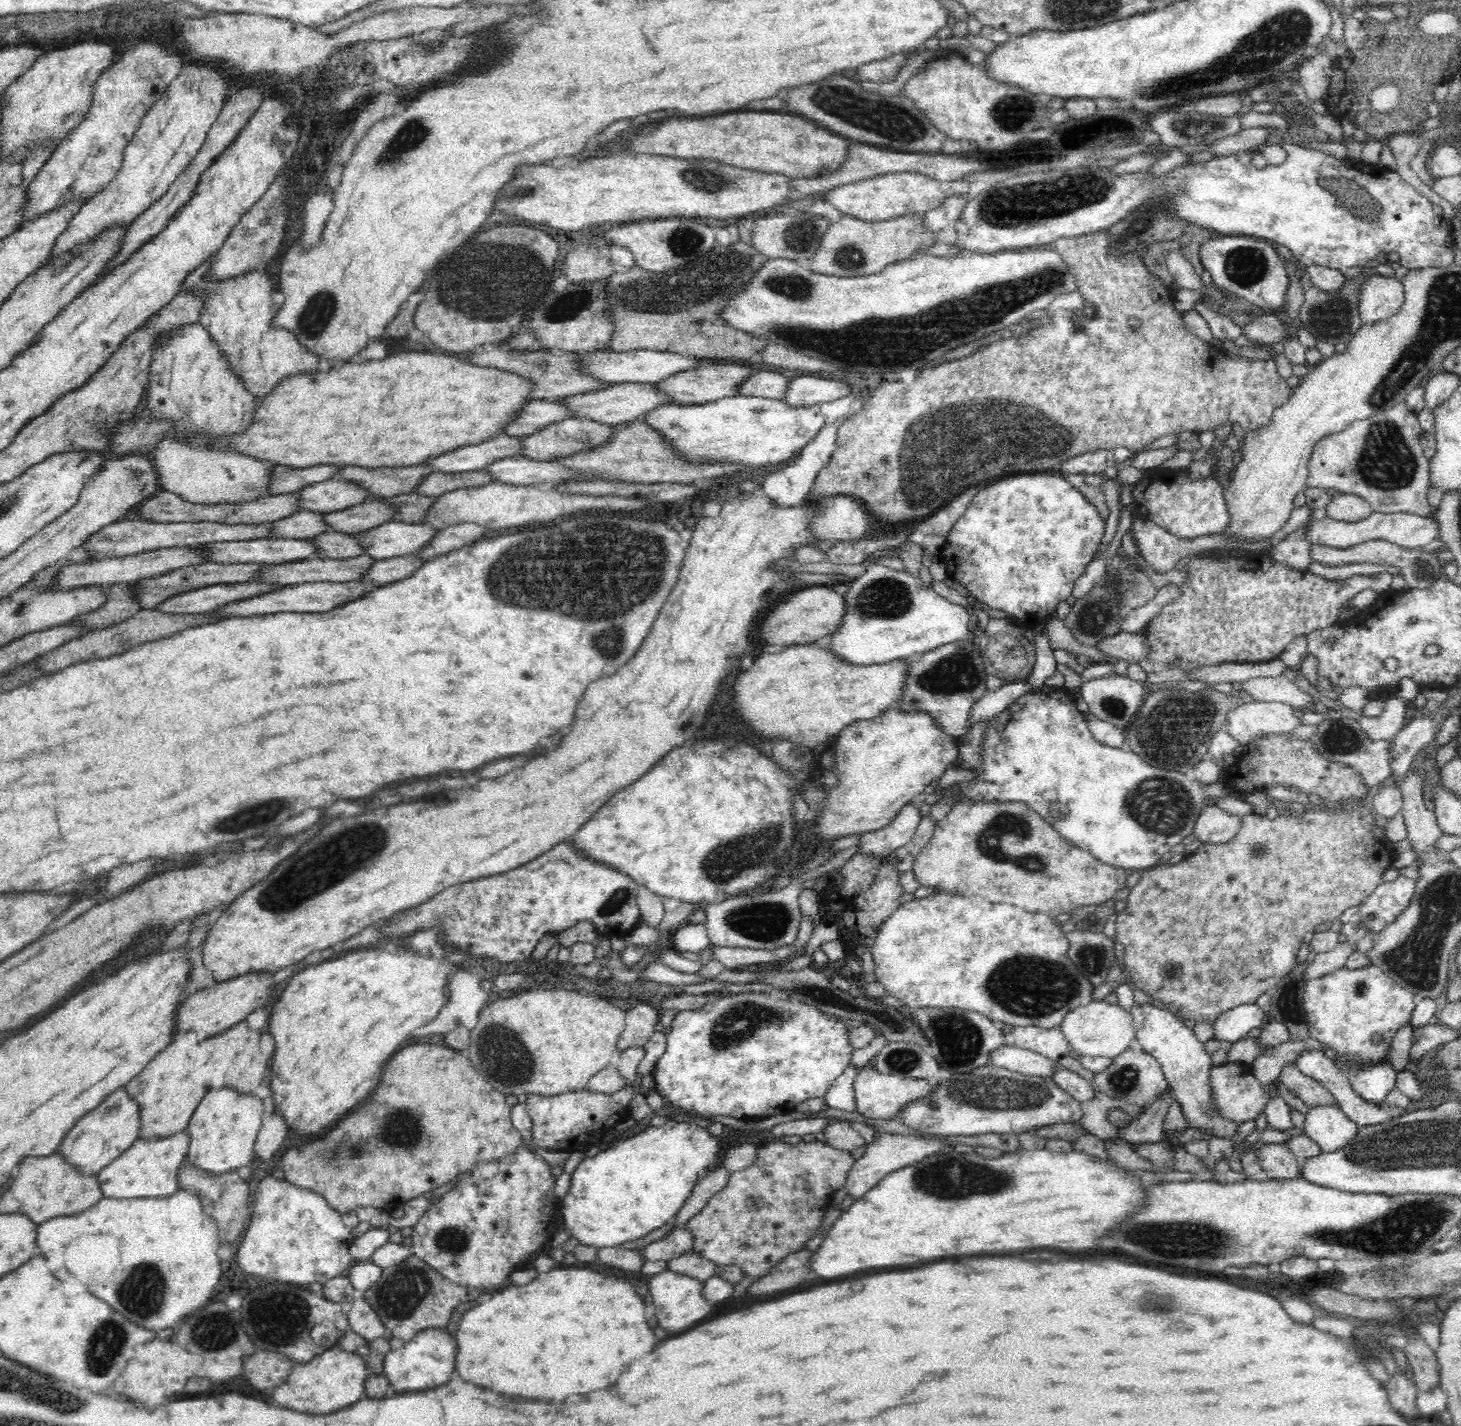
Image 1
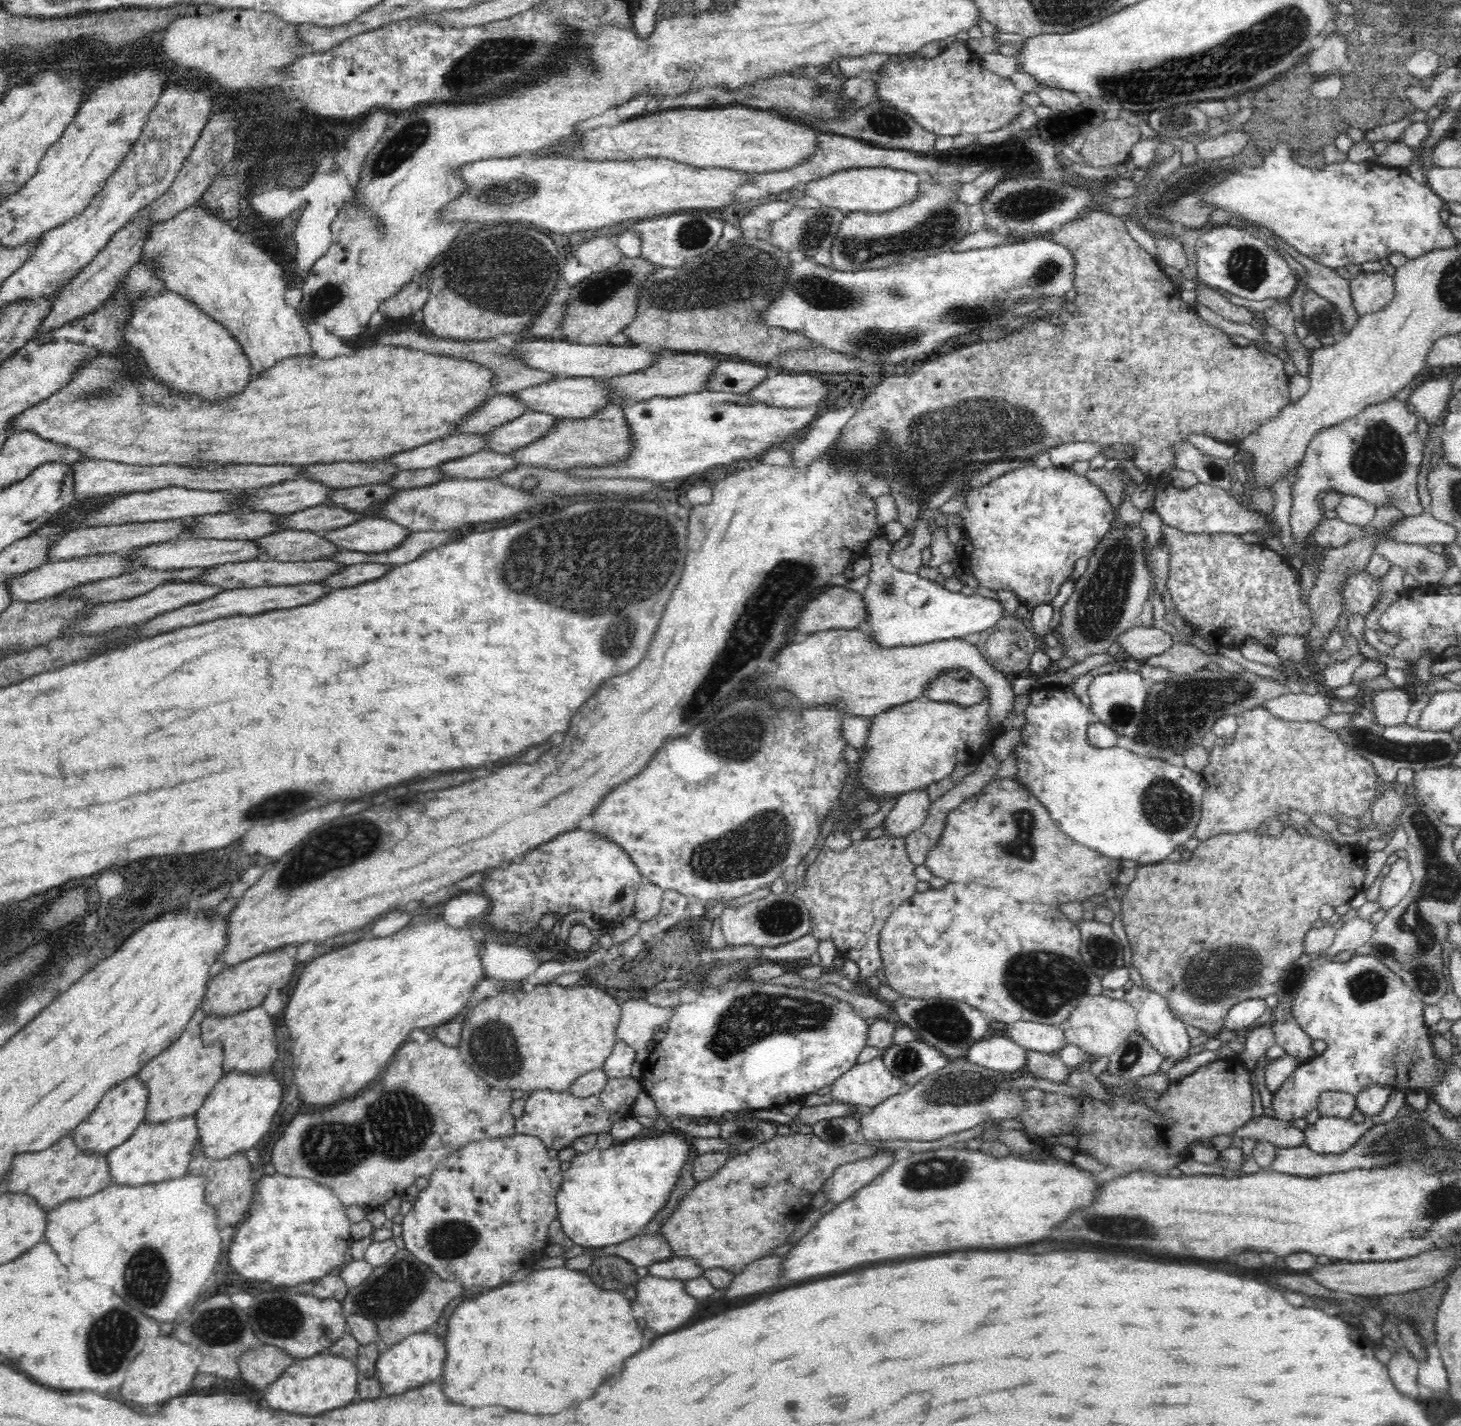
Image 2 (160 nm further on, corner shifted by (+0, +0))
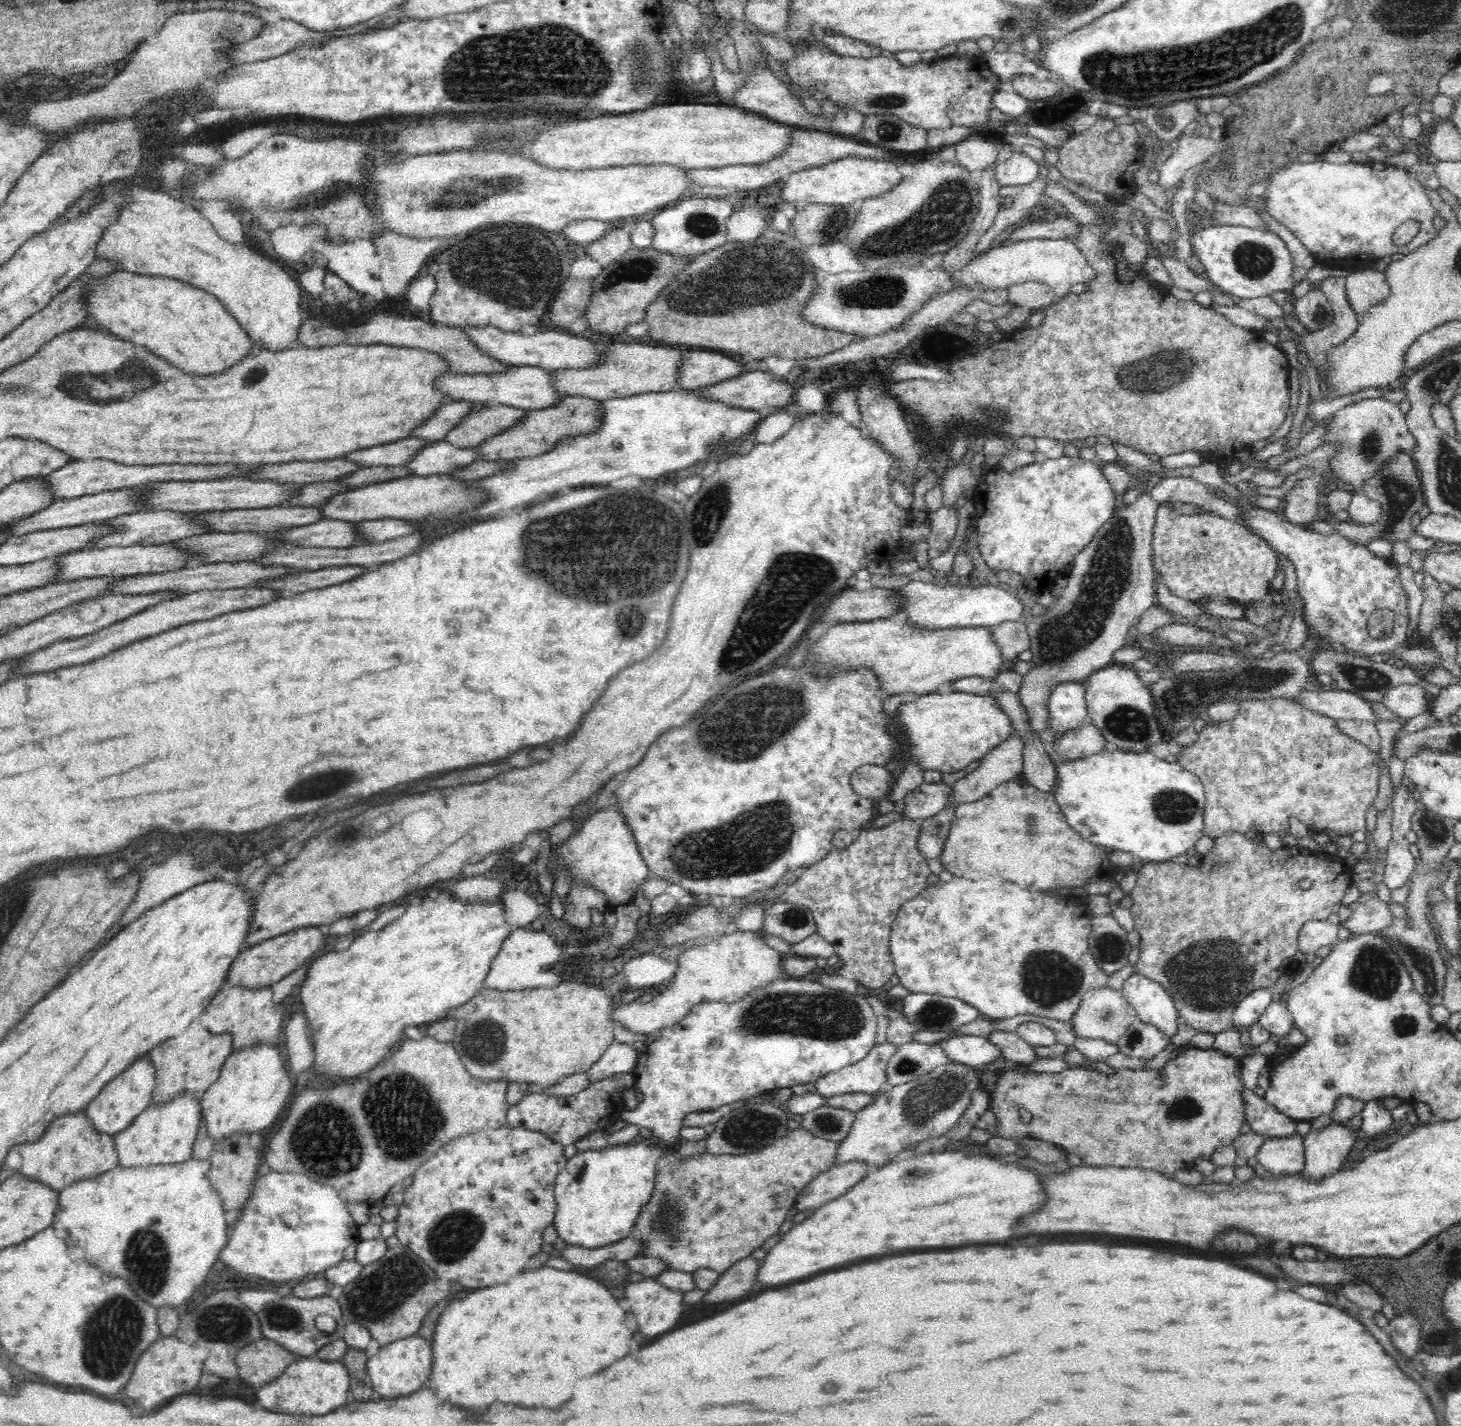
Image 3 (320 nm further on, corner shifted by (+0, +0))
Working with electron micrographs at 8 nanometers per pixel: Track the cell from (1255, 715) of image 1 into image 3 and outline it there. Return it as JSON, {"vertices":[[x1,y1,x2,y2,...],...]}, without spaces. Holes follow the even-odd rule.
{"vertices":[[1309,686,1307,691,1300,692,1296,698,1303,708,1334,718,1336,721,1360,720,1374,723,1378,721,1368,700,1342,689,1333,687,1324,691,1321,687]]}

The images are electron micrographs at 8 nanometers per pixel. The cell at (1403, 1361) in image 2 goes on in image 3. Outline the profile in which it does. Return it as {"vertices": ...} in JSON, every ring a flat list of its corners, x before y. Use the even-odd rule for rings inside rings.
{"vertices":[[1406,1312,1400,1316,1394,1315,1390,1320,1392,1328,1392,1342,1396,1348,1404,1352,1406,1358,1412,1358,1418,1352,1418,1342,1420,1342,1420,1322,1414,1314]]}

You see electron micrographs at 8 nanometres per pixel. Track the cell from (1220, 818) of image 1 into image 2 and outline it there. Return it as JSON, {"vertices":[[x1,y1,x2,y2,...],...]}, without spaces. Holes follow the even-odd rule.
{"vertices":[[1262,706,1244,712,1236,719,1238,729,1234,742,1225,745,1219,741,1208,753,1210,762,1200,773,1206,781,1201,819,1194,832,1200,841,1220,834,1256,830,1260,824,1269,825,1278,814,1288,810,1298,810,1310,817,1322,812,1333,819,1338,814,1358,819,1375,802,1376,768,1360,752,1345,744,1336,731,1327,730,1320,721,1287,722,1276,718]]}

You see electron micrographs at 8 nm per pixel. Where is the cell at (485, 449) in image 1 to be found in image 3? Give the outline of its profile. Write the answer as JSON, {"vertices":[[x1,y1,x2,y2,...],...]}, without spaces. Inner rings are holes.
{"vertices":[[418,438,400,440,396,444,382,444,380,448,364,448,356,456,344,456,346,460,363,464,366,467,405,466,405,464,424,446,429,443]]}

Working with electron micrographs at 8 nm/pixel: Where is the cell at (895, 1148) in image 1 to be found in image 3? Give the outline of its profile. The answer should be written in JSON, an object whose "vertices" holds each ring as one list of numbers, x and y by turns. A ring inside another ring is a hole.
{"vertices":[[863,1160,835,1164,826,1172,820,1173,795,1200,795,1213,816,1210,832,1199,844,1196,852,1187,860,1183,868,1174,868,1166]]}

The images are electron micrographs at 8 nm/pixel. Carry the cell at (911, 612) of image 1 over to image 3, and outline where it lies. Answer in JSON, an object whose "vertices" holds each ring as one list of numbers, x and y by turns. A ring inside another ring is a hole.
{"vertices":[[914,580,900,590,906,596,906,616,916,624,916,630,950,630,962,627,990,627,1000,622,1018,621,1024,617,1024,604,1016,597,1016,591,1008,587,986,585,979,587,956,586]]}

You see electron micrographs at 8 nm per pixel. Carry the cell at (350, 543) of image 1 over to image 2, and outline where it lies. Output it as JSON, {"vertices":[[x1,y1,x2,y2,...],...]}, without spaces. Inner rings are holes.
{"vertices":[[288,529,254,539,253,542,261,546,261,555,257,558,265,560,311,561,342,551,316,531]]}

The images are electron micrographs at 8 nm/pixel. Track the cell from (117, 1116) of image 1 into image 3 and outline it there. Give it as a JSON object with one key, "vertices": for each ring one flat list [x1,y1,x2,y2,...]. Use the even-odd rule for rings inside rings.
{"vertices":[[146,1054,142,1058,136,1059,130,1067,112,1079,84,1110,89,1122,93,1124,93,1130,100,1131,100,1134,114,1136,124,1128,130,1127,131,1122,152,1103,156,1082,155,1072,156,1069,149,1062]]}

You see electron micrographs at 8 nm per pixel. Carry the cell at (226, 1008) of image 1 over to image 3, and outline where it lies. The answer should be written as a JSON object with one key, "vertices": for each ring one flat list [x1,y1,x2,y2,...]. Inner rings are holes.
{"vertices":[[304,927,255,944,254,947,243,948,233,960,232,966,228,968,228,977,222,989,242,986,248,987,248,990,255,990,256,987,271,986,304,966,312,954,316,954,320,948,324,948,327,937,322,933,320,927]]}

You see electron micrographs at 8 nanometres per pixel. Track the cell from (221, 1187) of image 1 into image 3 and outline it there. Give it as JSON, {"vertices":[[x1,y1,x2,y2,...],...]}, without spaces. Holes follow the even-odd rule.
{"vertices":[[204,1120,199,1124,192,1157,196,1160,209,1160,211,1168,207,1173,207,1179,222,1199,225,1211,241,1211,252,1196,254,1183,257,1179,257,1169,263,1162,262,1150,250,1145,248,1134,234,1134,228,1135,224,1139,210,1139,205,1124]]}

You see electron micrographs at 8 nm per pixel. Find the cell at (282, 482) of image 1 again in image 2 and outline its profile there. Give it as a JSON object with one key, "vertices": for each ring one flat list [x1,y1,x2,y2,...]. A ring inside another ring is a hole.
{"vertices":[[87,459,72,464,73,489,76,498,79,496,106,496,114,492,146,492,166,487,184,487,194,490,216,491,250,491,262,487,272,487,275,484,299,478,303,474,300,465,253,465,227,464,218,470,180,465,140,466,119,463,110,460]]}

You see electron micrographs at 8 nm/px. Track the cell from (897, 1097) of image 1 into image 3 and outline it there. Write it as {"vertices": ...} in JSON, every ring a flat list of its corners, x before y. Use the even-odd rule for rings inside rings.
{"vertices":[[888,1041,877,1043,862,1060,816,1080,817,1093,826,1098,857,1092,875,1097,886,1088,887,1064,896,1050,898,1045]]}

